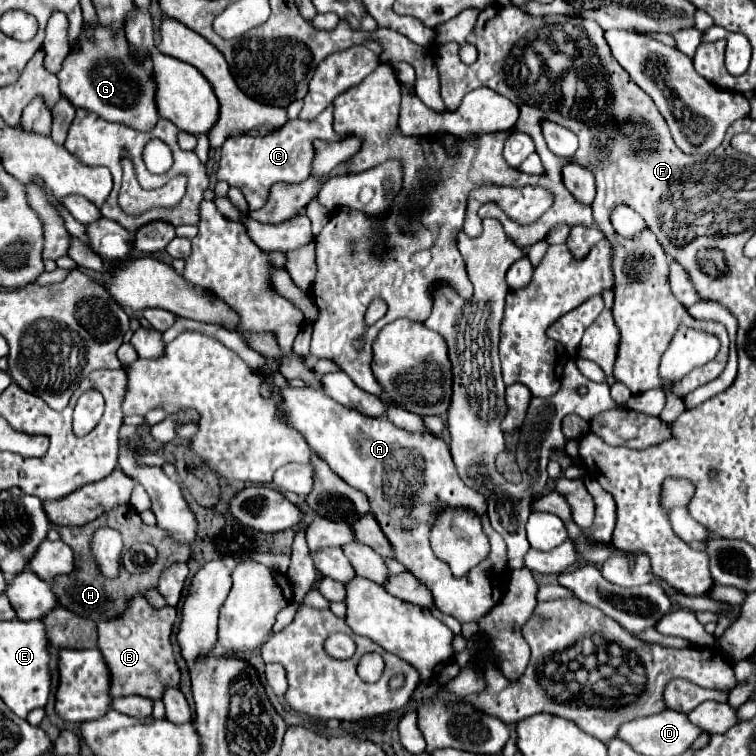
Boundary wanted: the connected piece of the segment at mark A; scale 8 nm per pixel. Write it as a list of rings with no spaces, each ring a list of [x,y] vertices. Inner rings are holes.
[[[281,386],[279,396],[281,400],[277,408],[281,420],[297,430],[307,440],[313,454],[323,458],[337,476],[367,494],[373,516],[381,524],[387,540],[393,544],[397,560],[431,588],[435,606],[461,624],[481,620],[491,612],[503,596],[499,588],[507,576],[505,542],[489,526],[485,496],[467,488],[459,478],[449,446],[431,434],[405,432],[389,420],[369,420],[369,416],[361,416],[359,412],[353,412],[353,408],[337,404],[319,388]],[[447,506],[473,508],[481,520],[485,520],[485,532],[491,540],[489,558],[463,578],[455,578],[443,560],[431,556],[429,528]]]

